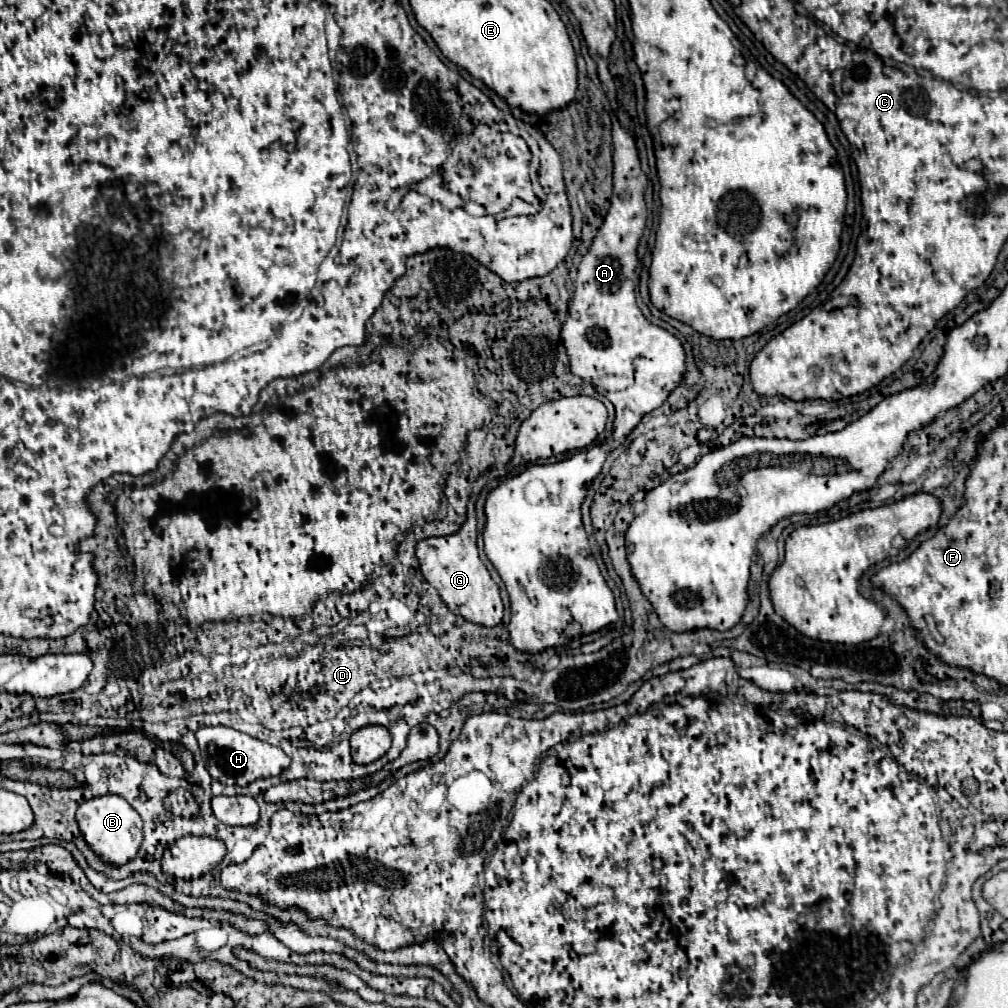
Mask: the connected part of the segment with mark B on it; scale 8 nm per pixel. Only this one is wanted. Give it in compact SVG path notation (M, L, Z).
M119 795L95 797L91 801L85 801L77 809L77 823L79 823L79 831L81 831L83 839L87 841L89 849L101 861L105 861L105 863L109 863L113 867L121 867L121 865L129 863L131 859L135 859L135 855L139 853L139 847L143 843L143 823L141 823L141 817Z

